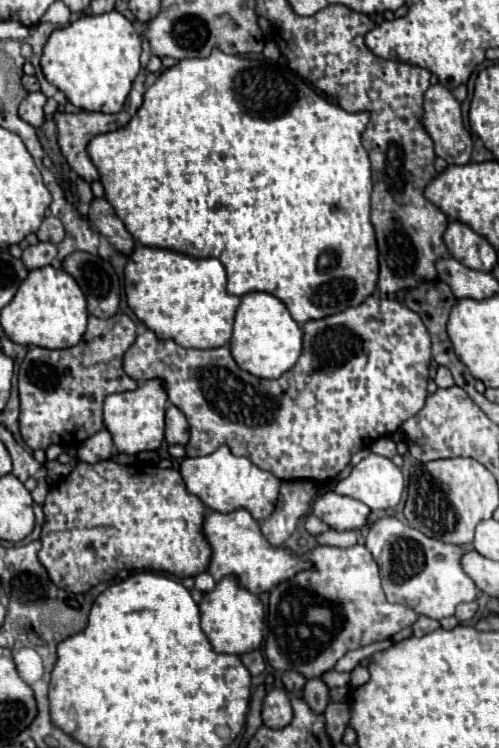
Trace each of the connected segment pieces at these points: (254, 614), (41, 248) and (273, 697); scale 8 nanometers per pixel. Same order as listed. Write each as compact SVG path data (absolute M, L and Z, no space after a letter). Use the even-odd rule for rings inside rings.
M225 577L223 581L217 583L213 591L205 593L199 609L201 609L201 627L209 643L213 645L215 653L243 655L261 647L265 630L263 605L257 595L239 587L235 577Z
M37 243L37 245L29 245L29 247L23 251L21 261L25 263L25 267L27 267L29 271L33 271L33 269L51 265L55 257L57 257L57 247L55 247L53 243Z
M273 689L265 695L261 717L263 717L263 725L267 725L269 729L283 729L291 723L293 709L283 689Z

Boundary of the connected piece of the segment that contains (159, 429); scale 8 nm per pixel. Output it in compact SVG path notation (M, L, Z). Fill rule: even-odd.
M159 379L145 381L135 391L107 395L107 401L103 407L103 423L105 423L105 429L113 437L115 449L119 453L127 453L127 455L159 449L163 443L167 405L169 405L167 393Z

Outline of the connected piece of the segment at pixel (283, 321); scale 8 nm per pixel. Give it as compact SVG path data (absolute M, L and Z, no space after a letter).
M247 293L241 297L241 305L235 313L233 335L229 341L231 355L235 363L261 379L279 379L285 371L289 371L301 355L303 331L289 315L287 307L269 293Z

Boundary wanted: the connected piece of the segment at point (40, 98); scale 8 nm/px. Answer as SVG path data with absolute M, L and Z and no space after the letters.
M29 93L19 105L19 117L33 127L41 127L45 121L45 115L43 115L45 101L47 97L43 93Z

